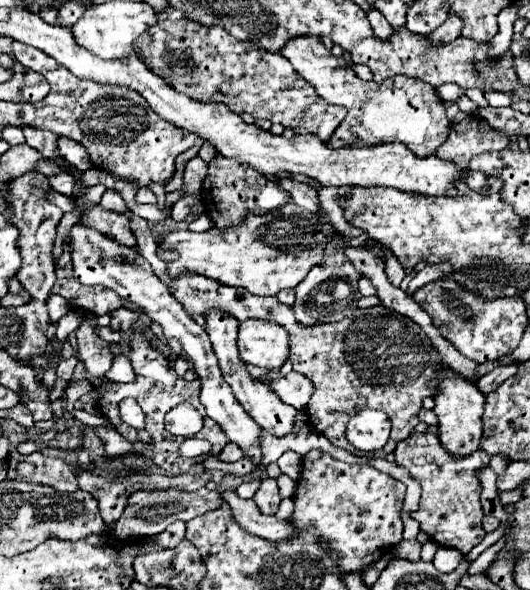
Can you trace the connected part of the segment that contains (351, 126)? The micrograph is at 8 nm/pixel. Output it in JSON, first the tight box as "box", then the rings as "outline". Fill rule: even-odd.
{"box":[281,35,451,157],"outline":[[[307,35],[305,37],[293,37],[291,41],[287,41],[281,49],[281,55],[285,59],[289,59],[291,65],[295,67],[295,71],[315,87],[319,97],[323,97],[327,103],[349,107],[349,115],[345,117],[345,121],[337,127],[337,131],[329,139],[331,149],[339,149],[345,145],[371,147],[371,143],[387,143],[389,141],[389,143],[403,143],[411,151],[422,151],[422,157],[426,157],[435,154],[437,149],[443,145],[445,137],[449,135],[451,121],[445,117],[445,105],[437,97],[437,91],[431,85],[425,85],[423,81],[413,81],[413,78],[401,74],[389,77],[383,83],[361,81],[355,75],[349,61],[345,61],[343,57],[333,57],[331,51],[321,43],[321,39],[307,37]]]}

